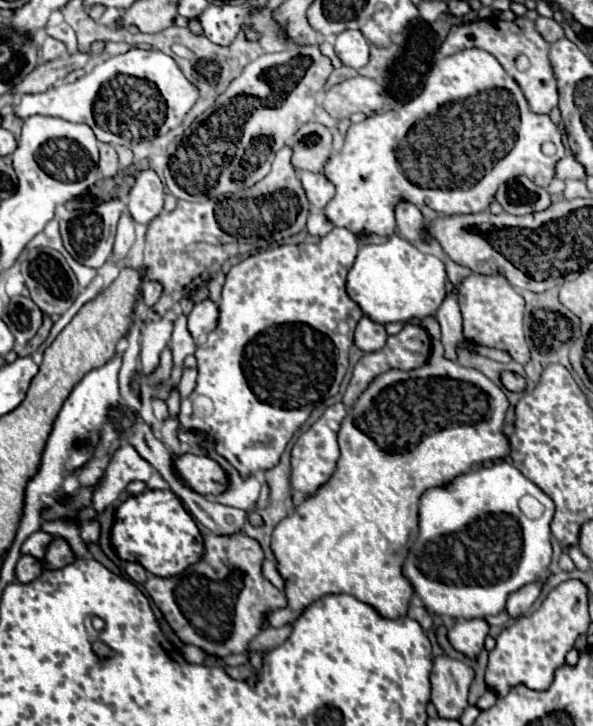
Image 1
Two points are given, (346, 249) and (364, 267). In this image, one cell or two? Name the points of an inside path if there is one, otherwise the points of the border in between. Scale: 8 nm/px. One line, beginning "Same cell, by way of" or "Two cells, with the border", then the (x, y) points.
Two cells, with the border (361, 244), (357, 258), (354, 260), (354, 265), (350, 268), (349, 276), (346, 280), (346, 290), (349, 297), (361, 307), (364, 316)

